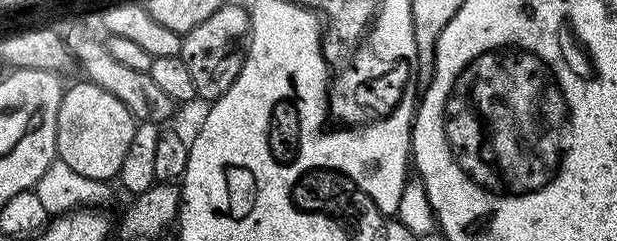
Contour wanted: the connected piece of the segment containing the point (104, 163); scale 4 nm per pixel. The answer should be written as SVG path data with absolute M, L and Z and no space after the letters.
M81 80L78 86L64 91L59 104L59 120L57 121L57 158L65 161L82 176L91 180L109 182L116 179L121 172L123 156L127 156L127 148L131 148L131 136L135 136L137 122L111 96L111 92L103 92L94 82Z

